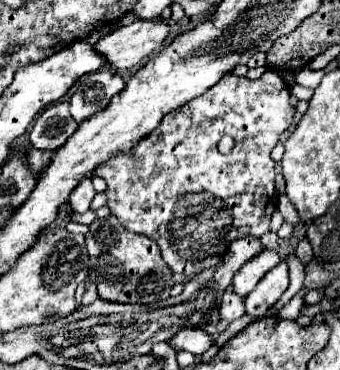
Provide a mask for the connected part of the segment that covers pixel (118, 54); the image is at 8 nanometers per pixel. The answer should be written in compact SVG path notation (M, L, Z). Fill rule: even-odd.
M137 20L129 26L105 34L93 46L93 50L103 54L107 64L111 64L113 68L127 70L141 64L141 60L145 60L147 56L155 54L163 46L167 34L169 26L165 22Z

